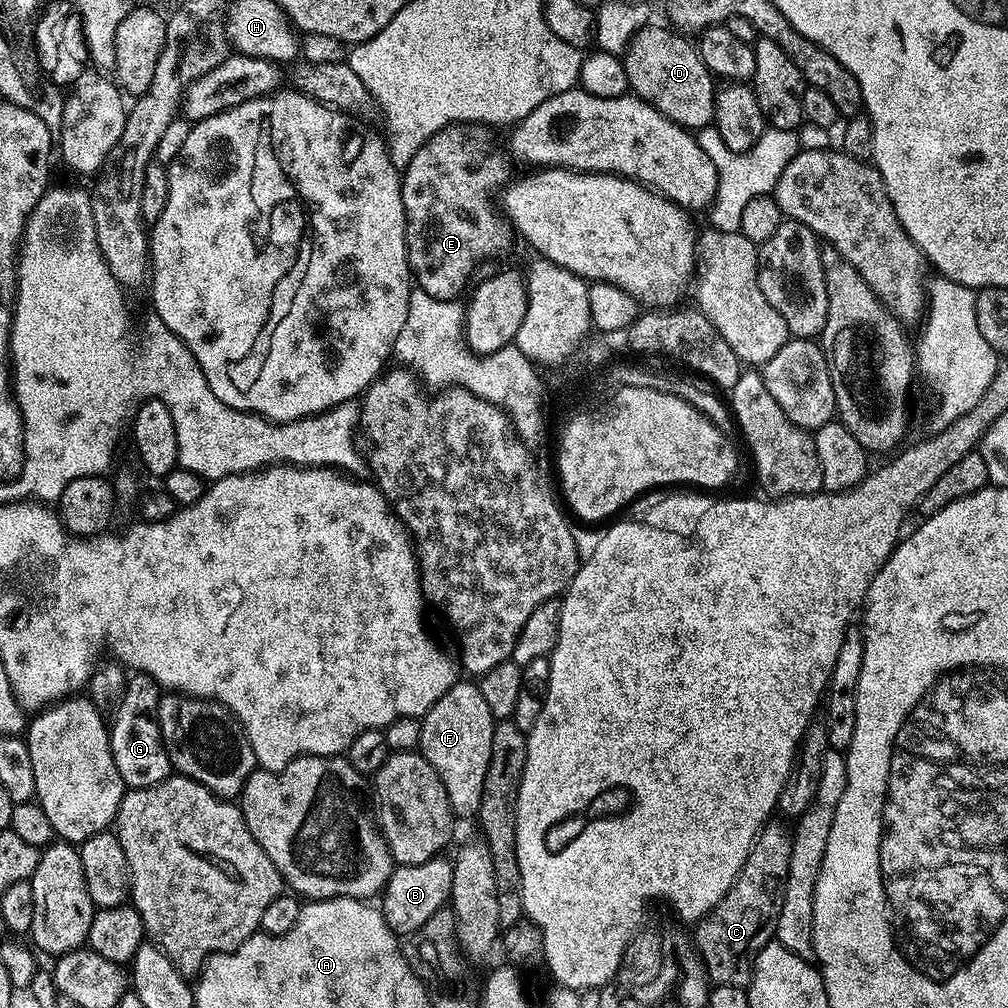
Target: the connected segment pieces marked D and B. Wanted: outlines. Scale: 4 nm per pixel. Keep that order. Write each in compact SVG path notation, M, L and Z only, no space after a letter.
M646 26L631 37L622 61L628 88L681 128L707 128L716 119L717 81L702 62L697 45L668 28Z
M438 855L421 864L402 864L393 867L390 878L384 883L378 907L384 915L386 926L390 926L390 930L396 933L397 937L411 936L427 920L434 918L434 914L438 914L440 908L449 903L453 861L444 859L443 855Z

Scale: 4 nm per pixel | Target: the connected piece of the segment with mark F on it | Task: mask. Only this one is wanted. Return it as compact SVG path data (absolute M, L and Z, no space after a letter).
M457 682L450 686L446 694L422 718L424 739L418 749L421 756L434 766L438 778L442 778L442 786L446 786L446 798L452 807L453 817L461 820L472 820L480 810L480 788L486 782L488 769L488 749L492 747L496 724L488 714L486 702L480 700L480 689L475 683Z

